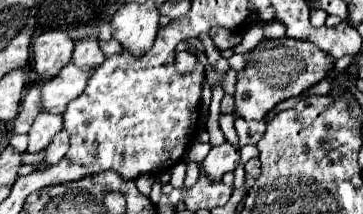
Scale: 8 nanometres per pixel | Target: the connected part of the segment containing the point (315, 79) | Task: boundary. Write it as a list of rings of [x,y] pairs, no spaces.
[[[288,36],[270,40],[264,38],[252,52],[246,54],[246,64],[256,66],[256,74],[238,74],[234,92],[234,114],[244,120],[262,120],[276,104],[300,96],[310,86],[318,84],[332,68],[330,54],[316,48],[312,42],[294,40]]]

